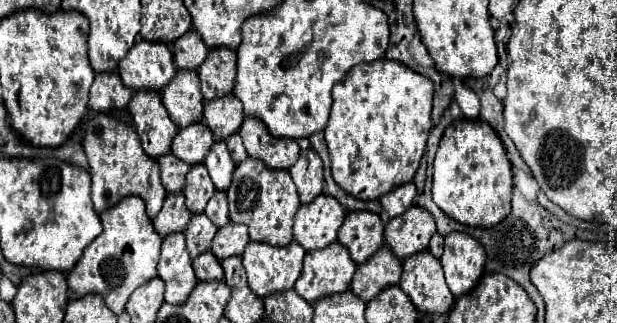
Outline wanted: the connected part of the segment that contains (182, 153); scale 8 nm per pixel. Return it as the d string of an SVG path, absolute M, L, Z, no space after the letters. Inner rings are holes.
M204 123L180 129L172 143L172 153L188 165L198 165L204 161L206 153L214 145L214 135Z

